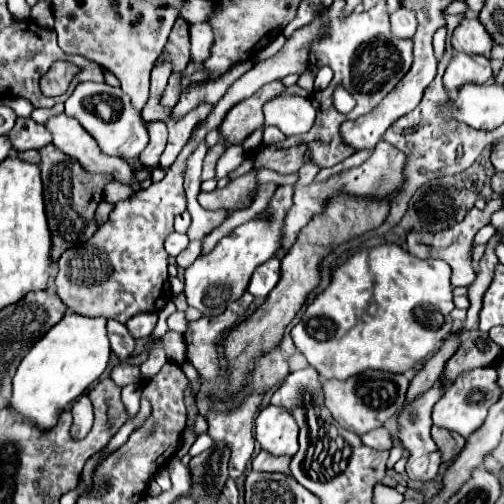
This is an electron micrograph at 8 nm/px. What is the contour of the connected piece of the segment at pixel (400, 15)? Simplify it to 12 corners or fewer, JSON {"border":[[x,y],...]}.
{"border":[[400,6],[392,12],[394,36],[416,34],[416,12]]}

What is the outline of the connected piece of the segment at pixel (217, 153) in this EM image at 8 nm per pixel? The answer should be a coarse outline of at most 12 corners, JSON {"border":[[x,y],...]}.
{"border":[[266,84],[228,112],[222,140],[204,158],[202,180],[214,178],[226,148],[242,144],[264,126],[262,104],[282,92]]}

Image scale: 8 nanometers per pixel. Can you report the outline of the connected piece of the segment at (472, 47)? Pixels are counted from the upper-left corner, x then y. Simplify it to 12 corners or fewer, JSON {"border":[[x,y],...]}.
{"border":[[462,18],[452,46],[490,56],[494,40],[476,18]]}

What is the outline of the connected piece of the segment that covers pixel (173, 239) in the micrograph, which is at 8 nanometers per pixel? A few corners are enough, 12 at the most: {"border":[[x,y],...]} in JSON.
{"border":[[172,232],[166,238],[170,262],[188,246],[188,236]]}

